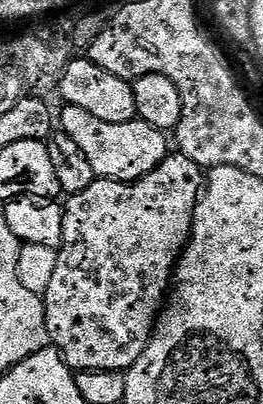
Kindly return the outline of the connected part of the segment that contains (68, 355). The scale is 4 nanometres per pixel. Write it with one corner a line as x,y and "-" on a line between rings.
175,151
149,175
145,175
139,181
124,183
96,179
92,185
85,187
85,191
72,193
66,198
67,201
63,205
63,244
57,250
59,254
57,271
53,271
53,279
43,297
43,310
47,320
47,335
50,344
59,350
63,356
63,362
72,371
118,373
130,369
133,363
137,363
137,359
141,359
141,355
155,331
155,323
159,320
159,314
164,308
165,298
172,288
175,266
179,264
180,256
186,249
188,241
191,240
191,224
195,221
195,209
199,206
199,198
204,188
205,170
197,163
193,163
193,159

